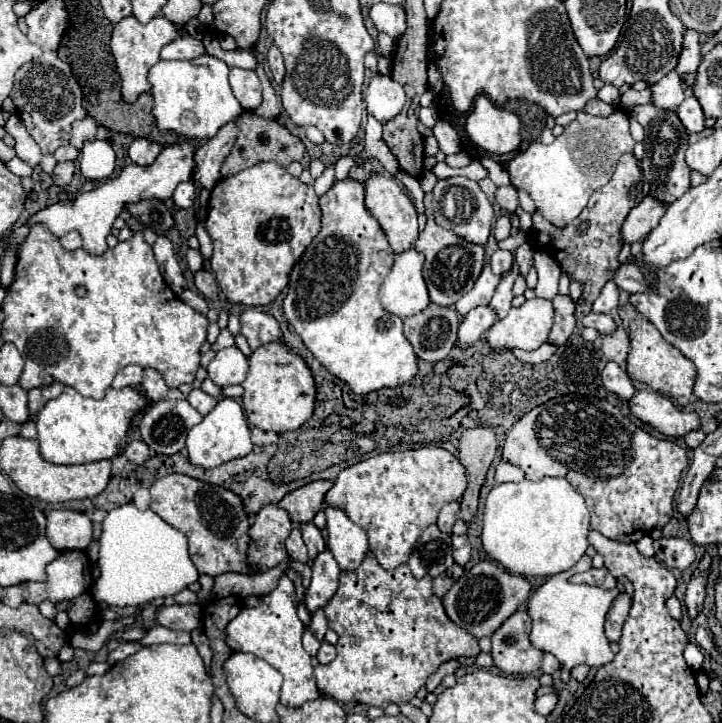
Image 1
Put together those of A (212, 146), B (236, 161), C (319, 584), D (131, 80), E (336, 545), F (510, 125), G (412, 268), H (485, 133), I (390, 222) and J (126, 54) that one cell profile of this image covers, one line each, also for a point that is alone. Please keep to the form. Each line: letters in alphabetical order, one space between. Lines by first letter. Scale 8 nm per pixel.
A
B
C
D J
E
F H
G
I

